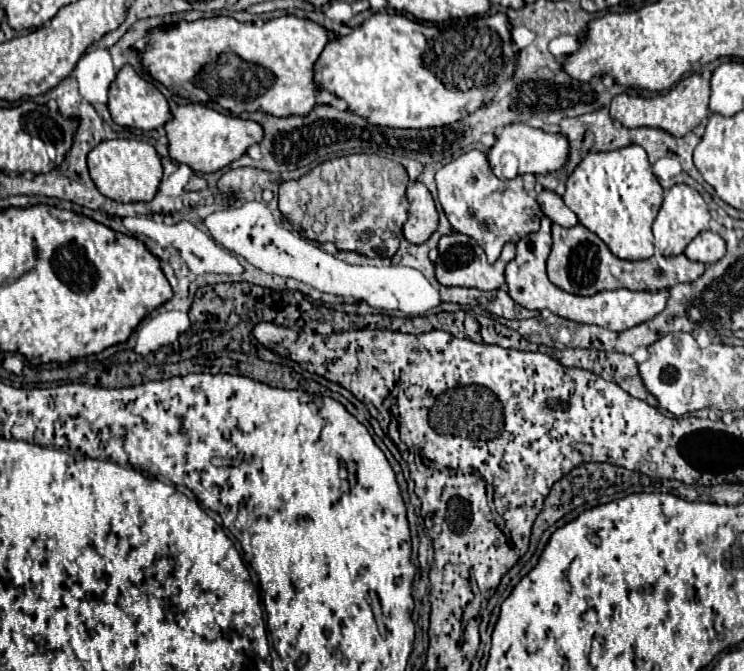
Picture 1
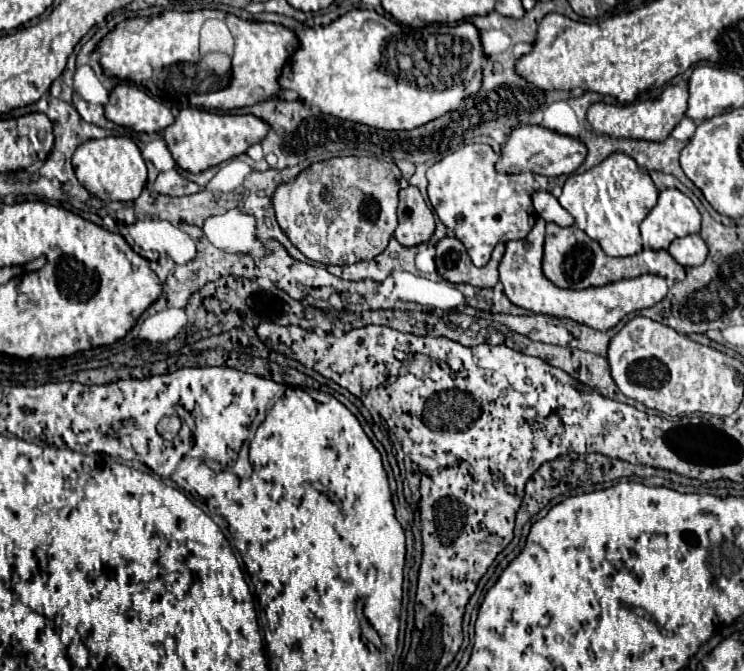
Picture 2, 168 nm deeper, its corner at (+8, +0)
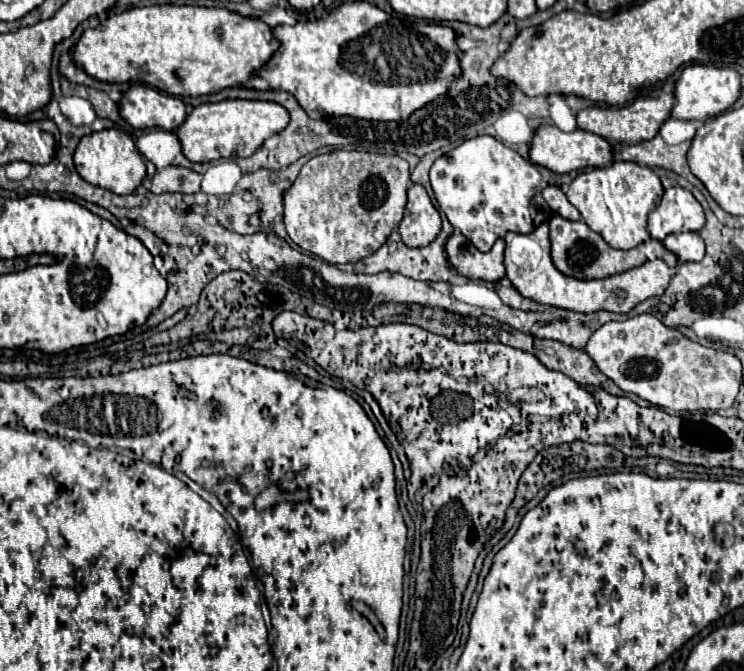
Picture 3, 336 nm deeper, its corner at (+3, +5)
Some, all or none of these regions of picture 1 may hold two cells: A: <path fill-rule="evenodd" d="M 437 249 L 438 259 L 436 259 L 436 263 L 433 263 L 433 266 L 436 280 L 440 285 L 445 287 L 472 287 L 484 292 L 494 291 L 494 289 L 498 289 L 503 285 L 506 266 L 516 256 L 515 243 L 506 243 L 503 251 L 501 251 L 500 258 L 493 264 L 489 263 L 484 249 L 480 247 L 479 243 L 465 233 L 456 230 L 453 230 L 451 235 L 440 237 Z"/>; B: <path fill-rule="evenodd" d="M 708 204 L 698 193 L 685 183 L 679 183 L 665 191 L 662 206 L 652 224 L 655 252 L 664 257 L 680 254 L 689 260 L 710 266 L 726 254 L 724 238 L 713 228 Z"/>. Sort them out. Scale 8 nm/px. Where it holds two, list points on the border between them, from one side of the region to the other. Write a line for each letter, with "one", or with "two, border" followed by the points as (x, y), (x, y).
A: one
B: two, border (712, 228), (702, 230), (685, 247), (682, 251), (683, 253)

